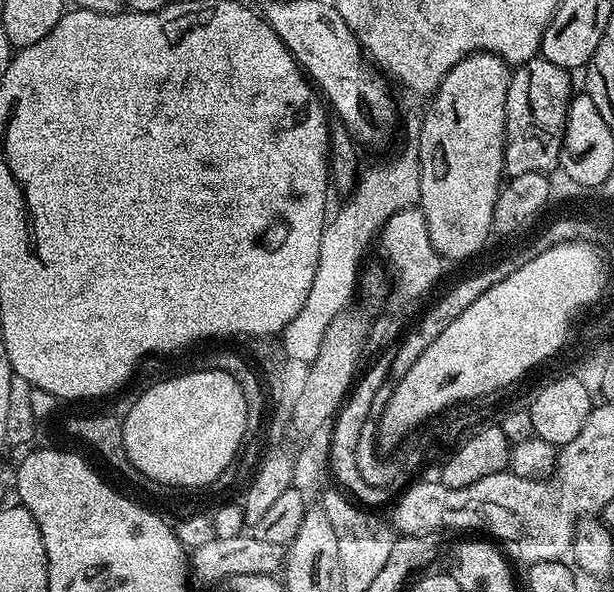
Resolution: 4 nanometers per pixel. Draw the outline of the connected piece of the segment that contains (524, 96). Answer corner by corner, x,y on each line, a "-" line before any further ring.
534,58
528,60
525,64
516,65
512,69
509,78
509,89
507,90
507,102
505,103
505,176
512,178
519,174
531,174
532,172
548,173
549,168
556,169
561,159
561,148
565,144
565,123
567,122
567,116
569,114
569,102
575,95
575,89
573,89
573,80
571,77
570,69
560,68
555,66
555,62
546,60
544,58

